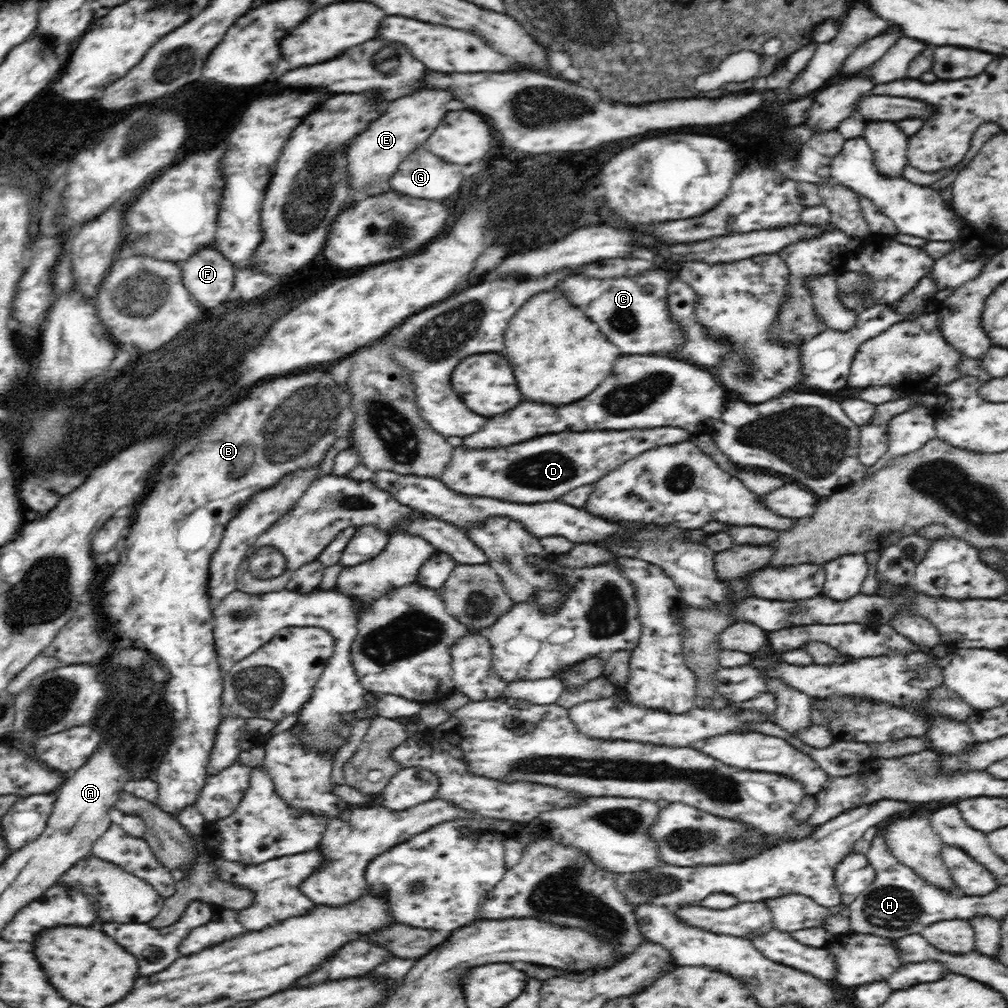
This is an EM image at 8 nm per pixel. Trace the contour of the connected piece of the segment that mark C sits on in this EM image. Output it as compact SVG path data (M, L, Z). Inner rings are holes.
M650 270L636 274L636 278L586 278L586 276L570 276L562 282L558 282L558 290L574 302L594 324L598 324L598 330L620 348L622 354L652 354L652 352L672 352L678 350L685 341L681 326L673 321L669 313L669 302L667 302L667 290L671 283L670 278L664 270Z

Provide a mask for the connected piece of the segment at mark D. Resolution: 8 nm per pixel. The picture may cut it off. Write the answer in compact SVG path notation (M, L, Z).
M666 426L654 430L620 430L620 432L562 432L541 435L508 447L472 450L456 447L441 481L450 490L468 497L486 497L518 504L557 501L580 486L592 485L624 462L659 446L676 445L690 440L684 428Z

